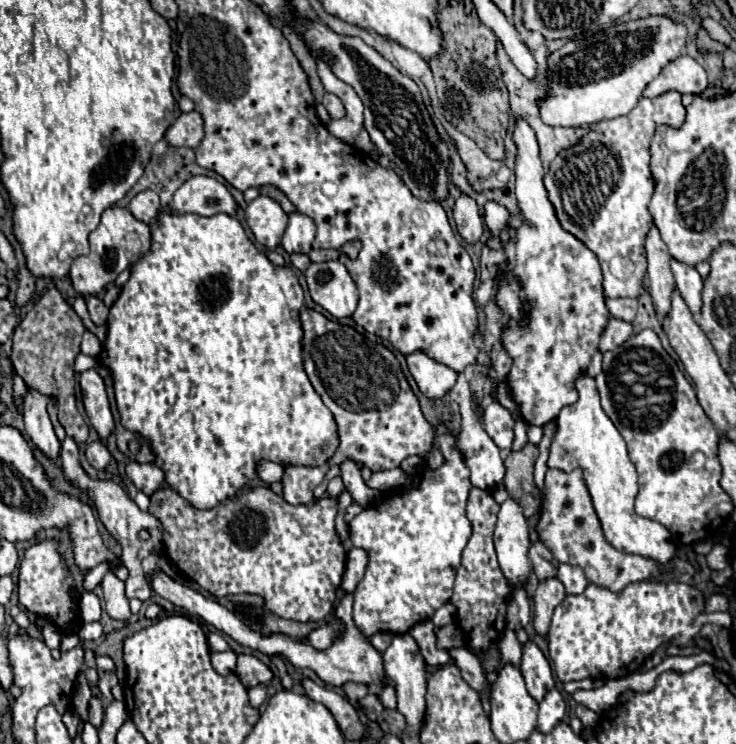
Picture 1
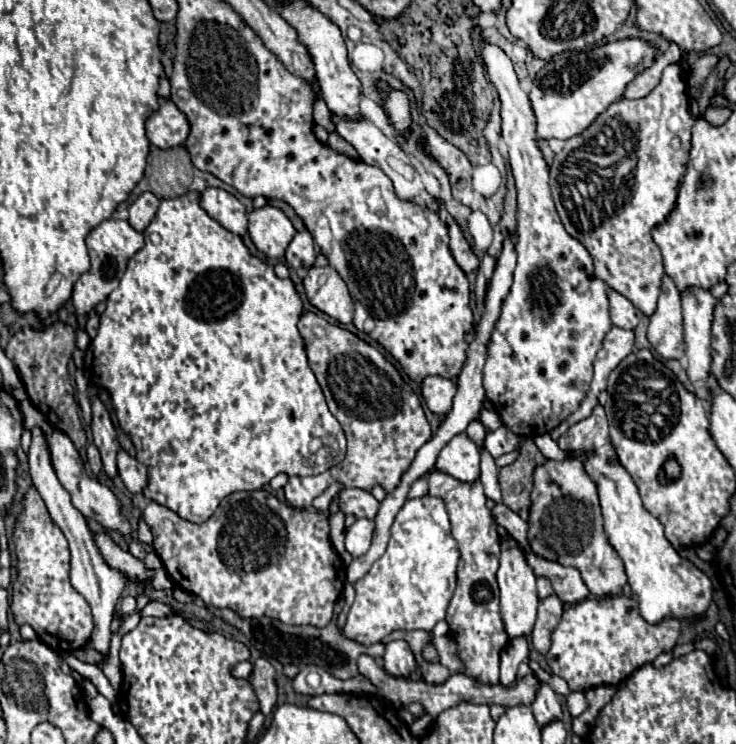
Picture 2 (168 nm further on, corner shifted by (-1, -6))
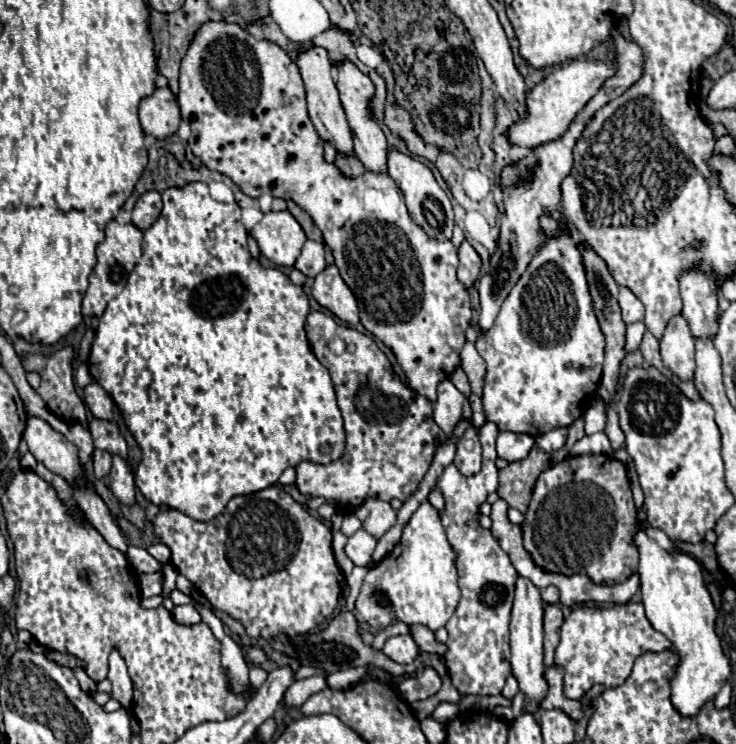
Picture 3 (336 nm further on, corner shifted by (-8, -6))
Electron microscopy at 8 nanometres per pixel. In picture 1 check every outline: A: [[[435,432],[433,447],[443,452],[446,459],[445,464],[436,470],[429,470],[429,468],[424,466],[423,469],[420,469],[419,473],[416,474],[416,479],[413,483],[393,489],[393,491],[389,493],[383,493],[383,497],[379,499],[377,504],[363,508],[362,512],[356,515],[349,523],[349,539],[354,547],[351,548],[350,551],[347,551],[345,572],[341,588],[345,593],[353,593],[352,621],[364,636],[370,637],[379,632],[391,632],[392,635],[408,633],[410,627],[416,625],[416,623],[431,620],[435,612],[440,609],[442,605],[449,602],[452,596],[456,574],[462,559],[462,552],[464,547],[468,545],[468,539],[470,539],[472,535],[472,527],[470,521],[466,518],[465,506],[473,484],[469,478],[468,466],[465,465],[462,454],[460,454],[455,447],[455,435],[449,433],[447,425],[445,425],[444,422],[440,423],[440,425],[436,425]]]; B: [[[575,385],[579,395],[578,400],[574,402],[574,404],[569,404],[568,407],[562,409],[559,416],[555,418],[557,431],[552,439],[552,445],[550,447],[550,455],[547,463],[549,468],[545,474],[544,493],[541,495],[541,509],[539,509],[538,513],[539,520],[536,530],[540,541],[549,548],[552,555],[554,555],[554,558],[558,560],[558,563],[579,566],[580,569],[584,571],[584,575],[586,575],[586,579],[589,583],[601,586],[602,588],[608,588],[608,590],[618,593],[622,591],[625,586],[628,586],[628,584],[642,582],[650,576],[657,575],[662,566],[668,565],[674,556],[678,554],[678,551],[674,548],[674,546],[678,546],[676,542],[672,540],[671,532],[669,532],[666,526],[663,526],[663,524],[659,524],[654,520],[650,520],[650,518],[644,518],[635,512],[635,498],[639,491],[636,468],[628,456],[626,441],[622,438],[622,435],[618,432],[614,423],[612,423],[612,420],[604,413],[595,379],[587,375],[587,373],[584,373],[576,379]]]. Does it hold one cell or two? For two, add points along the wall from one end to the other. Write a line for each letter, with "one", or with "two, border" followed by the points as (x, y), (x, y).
A: two, border (354, 547), (364, 549), (368, 554), (368, 560), (363, 576), (352, 590), (353, 592)
B: two, border (549, 467), (569, 471), (578, 466), (603, 537), (617, 549), (651, 558), (661, 566)

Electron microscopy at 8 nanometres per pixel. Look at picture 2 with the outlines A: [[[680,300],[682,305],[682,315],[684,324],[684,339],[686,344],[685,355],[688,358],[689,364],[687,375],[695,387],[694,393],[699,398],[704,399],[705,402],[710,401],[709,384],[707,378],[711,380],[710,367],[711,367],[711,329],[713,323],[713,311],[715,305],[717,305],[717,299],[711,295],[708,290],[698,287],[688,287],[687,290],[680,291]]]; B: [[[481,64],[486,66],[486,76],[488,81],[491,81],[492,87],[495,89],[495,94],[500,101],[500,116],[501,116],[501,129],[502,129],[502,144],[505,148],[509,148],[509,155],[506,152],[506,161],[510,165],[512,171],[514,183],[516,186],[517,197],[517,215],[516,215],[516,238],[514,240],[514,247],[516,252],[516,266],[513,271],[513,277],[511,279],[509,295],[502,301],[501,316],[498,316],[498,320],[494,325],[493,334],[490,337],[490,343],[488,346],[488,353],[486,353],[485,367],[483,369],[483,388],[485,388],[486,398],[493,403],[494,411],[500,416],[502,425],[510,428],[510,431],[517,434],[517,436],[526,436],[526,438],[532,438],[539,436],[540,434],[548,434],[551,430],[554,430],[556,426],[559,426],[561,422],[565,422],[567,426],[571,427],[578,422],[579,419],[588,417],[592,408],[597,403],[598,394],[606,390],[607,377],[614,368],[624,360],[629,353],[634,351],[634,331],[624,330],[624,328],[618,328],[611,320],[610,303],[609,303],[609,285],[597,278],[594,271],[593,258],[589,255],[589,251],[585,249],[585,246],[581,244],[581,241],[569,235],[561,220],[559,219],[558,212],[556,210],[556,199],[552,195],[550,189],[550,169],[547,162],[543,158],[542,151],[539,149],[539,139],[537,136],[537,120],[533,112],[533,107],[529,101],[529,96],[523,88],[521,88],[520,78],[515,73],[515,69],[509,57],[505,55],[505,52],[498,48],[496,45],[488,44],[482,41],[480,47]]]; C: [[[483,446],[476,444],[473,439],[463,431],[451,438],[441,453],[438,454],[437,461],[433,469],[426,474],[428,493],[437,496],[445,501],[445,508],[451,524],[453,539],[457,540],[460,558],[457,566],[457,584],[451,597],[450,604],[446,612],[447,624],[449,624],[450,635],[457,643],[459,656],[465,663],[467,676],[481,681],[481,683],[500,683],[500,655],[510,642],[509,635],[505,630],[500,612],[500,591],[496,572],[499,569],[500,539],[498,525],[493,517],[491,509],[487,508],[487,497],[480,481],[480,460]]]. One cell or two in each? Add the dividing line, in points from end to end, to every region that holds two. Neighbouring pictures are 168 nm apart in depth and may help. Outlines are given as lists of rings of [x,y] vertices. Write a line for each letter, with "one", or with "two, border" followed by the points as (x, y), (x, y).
A: one
B: two, border (613, 324), (602, 339), (592, 361), (593, 374), (584, 399), (564, 421)
C: two, border (431, 471), (438, 470), (448, 473), (460, 481), (470, 482), (479, 480)

